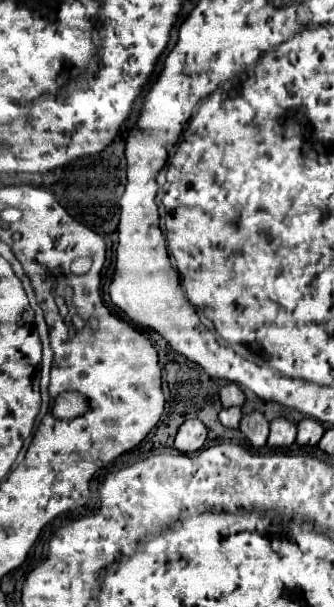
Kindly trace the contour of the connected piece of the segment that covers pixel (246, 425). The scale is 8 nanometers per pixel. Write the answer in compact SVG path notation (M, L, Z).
M252 412L242 416L240 432L252 442L252 446L264 446L268 438L268 420L260 412Z

